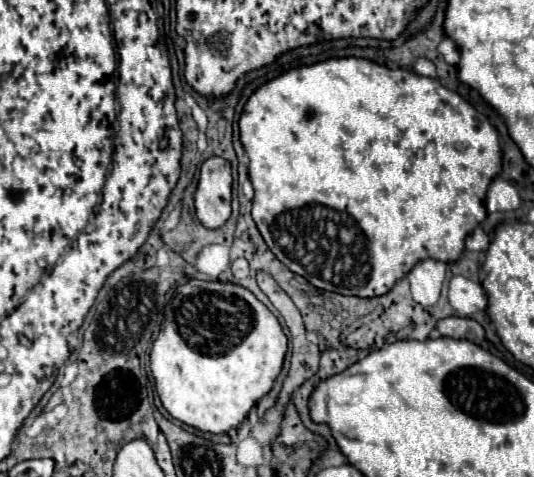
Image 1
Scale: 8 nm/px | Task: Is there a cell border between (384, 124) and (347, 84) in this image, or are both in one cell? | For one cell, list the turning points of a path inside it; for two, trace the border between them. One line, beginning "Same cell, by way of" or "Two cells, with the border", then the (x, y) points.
Same cell, by way of (354, 115)

